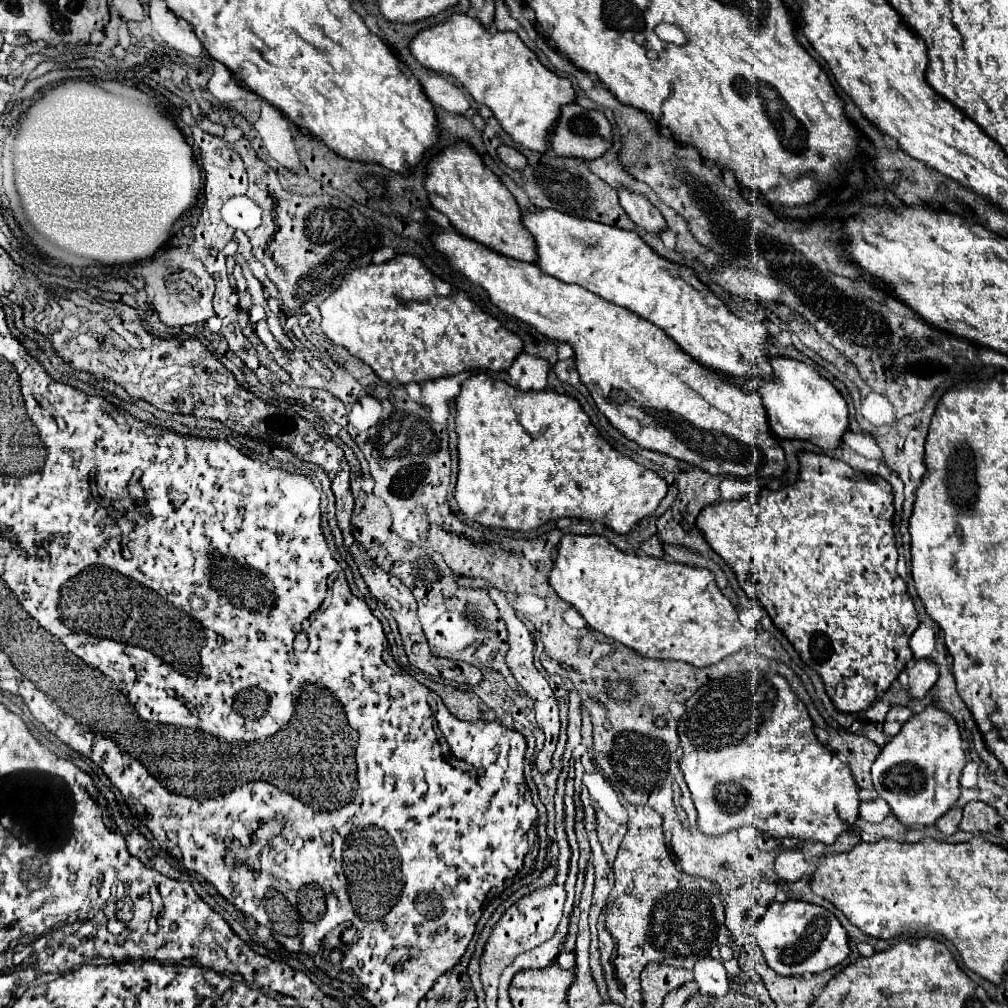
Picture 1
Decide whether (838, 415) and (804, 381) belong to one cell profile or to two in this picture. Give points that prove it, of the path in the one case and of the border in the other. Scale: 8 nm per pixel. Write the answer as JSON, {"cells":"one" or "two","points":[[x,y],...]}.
{"cells":"one","points":[[837,410]]}

